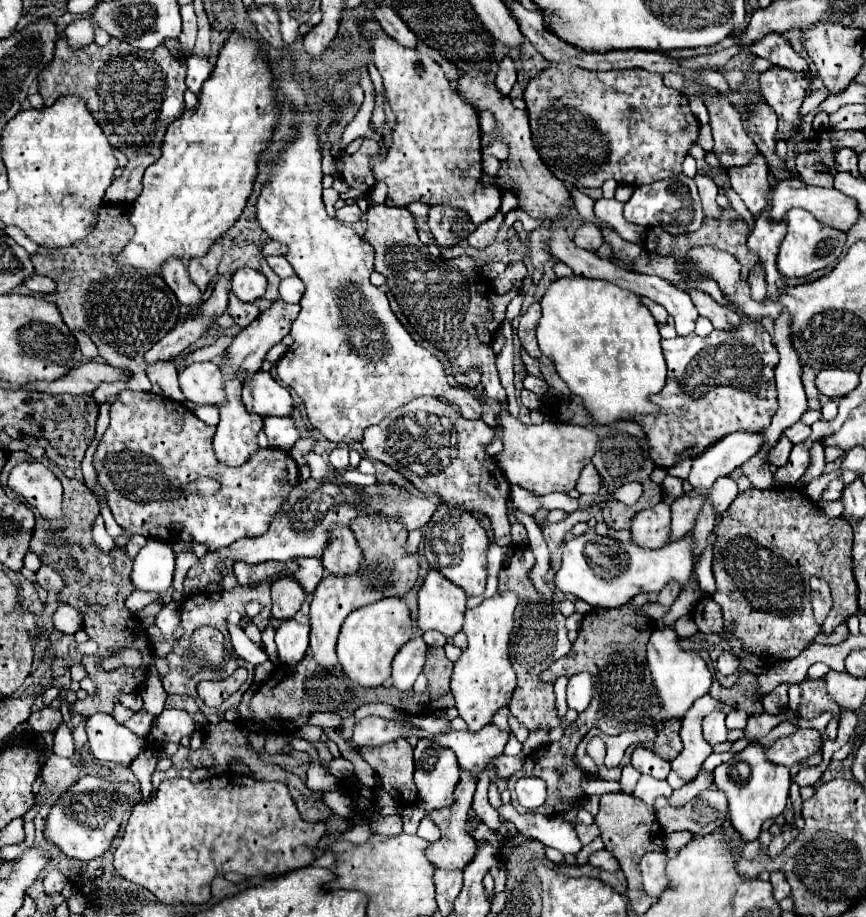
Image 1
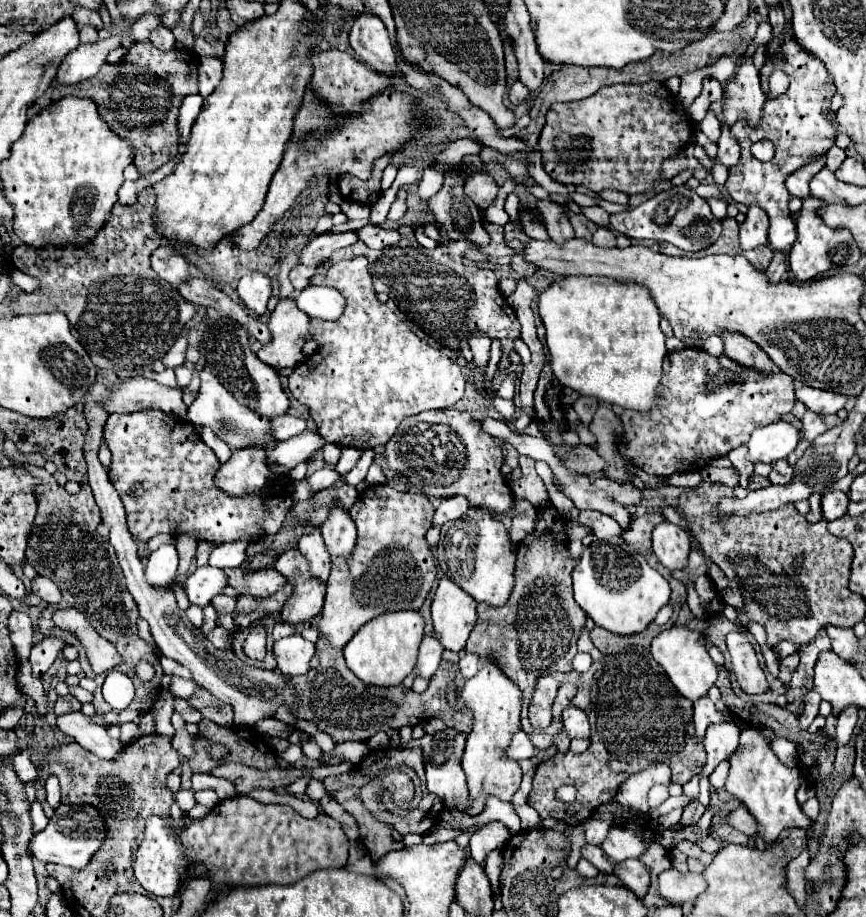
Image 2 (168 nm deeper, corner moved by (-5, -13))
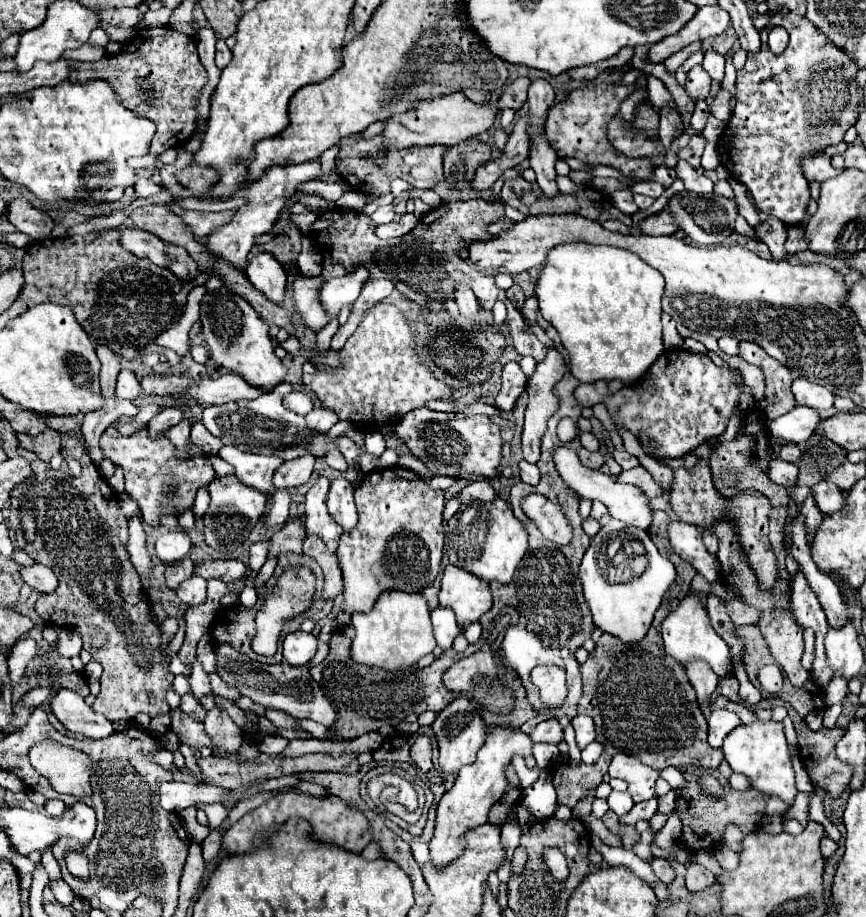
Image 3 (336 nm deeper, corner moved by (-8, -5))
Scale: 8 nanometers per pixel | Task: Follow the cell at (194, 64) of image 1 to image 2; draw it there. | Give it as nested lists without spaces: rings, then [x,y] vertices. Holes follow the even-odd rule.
[[[204,57],[200,61],[200,95],[206,97],[222,79],[222,59]]]

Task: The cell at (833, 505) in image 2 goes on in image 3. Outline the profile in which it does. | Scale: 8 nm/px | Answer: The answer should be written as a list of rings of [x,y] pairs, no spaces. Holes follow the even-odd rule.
[[[823,481],[823,483],[815,485],[811,491],[813,491],[813,495],[815,495],[817,507],[819,507],[825,515],[829,515],[829,513],[837,513],[839,509],[843,509],[845,495],[843,495],[843,491],[841,491],[835,483]]]

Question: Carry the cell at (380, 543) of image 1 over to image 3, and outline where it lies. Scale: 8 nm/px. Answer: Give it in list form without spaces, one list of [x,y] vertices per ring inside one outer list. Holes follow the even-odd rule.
[[[389,467],[367,473],[355,489],[359,523],[351,533],[343,533],[337,559],[343,573],[341,613],[367,613],[383,591],[399,589],[421,593],[429,587],[441,569],[443,557],[443,491],[435,491],[415,473]]]

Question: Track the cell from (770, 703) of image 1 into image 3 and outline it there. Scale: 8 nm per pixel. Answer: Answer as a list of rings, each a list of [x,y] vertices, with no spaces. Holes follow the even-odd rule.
[[[811,629],[803,631],[804,652],[801,663],[807,671],[811,671],[813,659],[815,659],[815,633]]]

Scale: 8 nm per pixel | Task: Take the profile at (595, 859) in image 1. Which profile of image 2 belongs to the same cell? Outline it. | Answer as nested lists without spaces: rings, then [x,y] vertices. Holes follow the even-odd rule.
[[[626,859],[616,865],[616,877],[636,893],[636,897],[644,897],[650,887],[650,871],[638,859]]]

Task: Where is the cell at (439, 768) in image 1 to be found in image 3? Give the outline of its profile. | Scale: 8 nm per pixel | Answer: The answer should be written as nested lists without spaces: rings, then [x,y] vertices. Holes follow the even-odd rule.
[[[457,697],[455,701],[451,701],[437,715],[437,719],[431,727],[435,733],[437,745],[439,745],[439,769],[441,769],[441,773],[457,773],[461,767],[471,765],[475,761],[479,745],[483,745],[485,723],[467,697]]]

